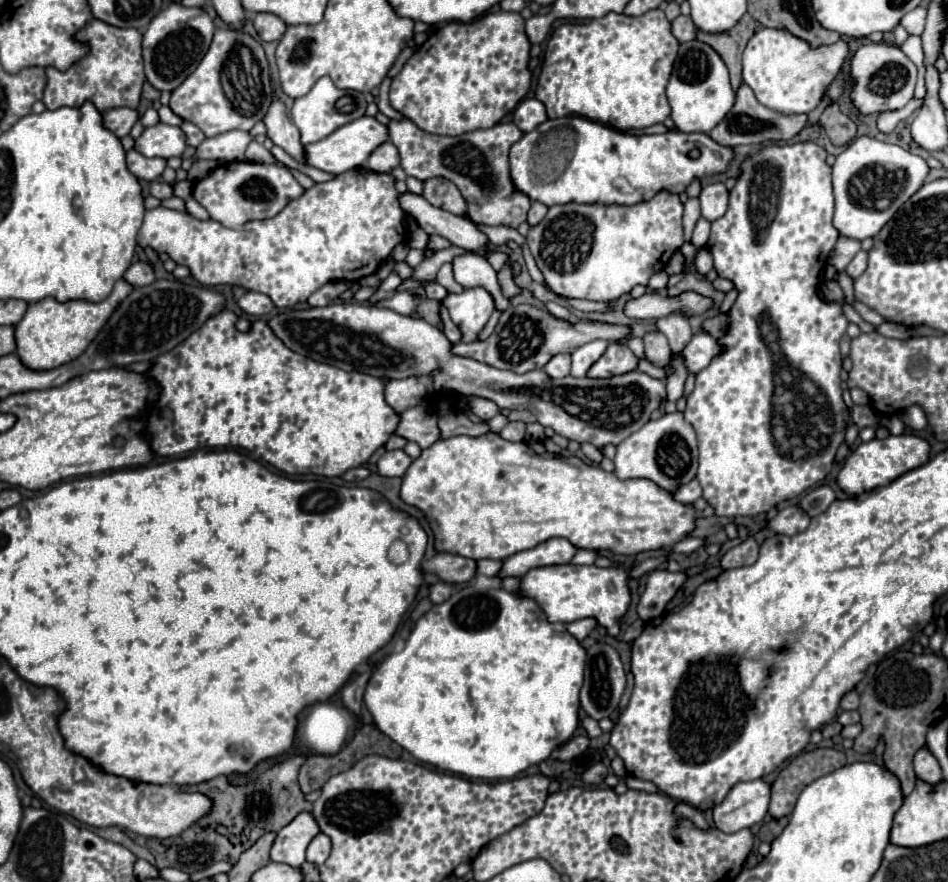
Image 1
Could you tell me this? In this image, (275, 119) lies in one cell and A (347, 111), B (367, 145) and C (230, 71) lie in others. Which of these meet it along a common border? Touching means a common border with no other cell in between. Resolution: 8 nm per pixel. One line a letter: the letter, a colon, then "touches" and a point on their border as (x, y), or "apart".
A: touches (298, 130)
B: touches (304, 155)
C: touches (268, 107)

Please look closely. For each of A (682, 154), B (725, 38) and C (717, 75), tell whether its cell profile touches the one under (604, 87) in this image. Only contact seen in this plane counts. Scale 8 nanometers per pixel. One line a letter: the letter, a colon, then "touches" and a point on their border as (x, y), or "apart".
A: touches (578, 115)
B: apart
C: touches (668, 81)

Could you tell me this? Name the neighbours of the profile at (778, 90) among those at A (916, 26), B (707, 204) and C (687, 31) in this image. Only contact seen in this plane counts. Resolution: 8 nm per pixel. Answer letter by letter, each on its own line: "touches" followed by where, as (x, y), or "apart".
A: apart
B: apart
C: apart

